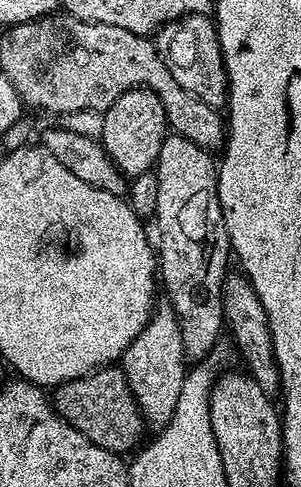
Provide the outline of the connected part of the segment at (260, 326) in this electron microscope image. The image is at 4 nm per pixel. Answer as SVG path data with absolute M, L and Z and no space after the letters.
M229 270L224 276L222 309L227 334L232 334L232 339L236 342L237 349L240 350L240 359L245 363L243 366L247 374L262 385L262 393L273 397L279 396L281 394L280 374L272 348L272 334L266 317L266 309L262 309L262 301L258 301L258 293L254 293L248 279L239 270Z

